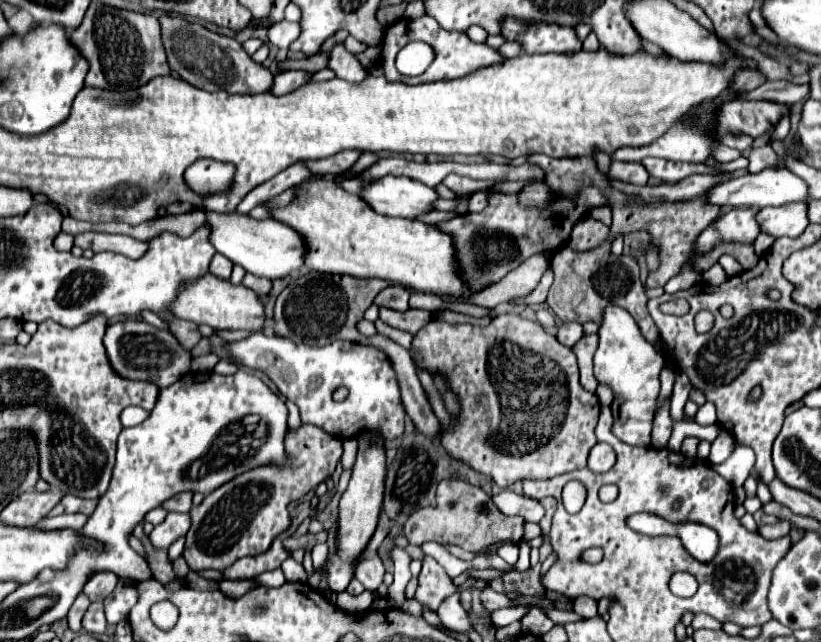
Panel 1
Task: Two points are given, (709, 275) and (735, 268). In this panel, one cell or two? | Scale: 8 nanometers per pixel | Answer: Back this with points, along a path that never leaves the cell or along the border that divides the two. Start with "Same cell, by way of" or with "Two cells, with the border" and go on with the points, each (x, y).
Two cells, with the border (718, 263), (720, 263), (720, 266), (722, 266), (722, 268), (724, 268), (726, 274), (729, 277)

